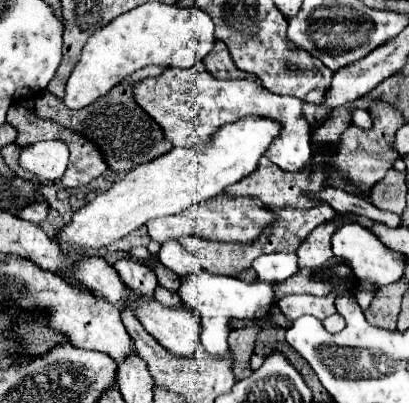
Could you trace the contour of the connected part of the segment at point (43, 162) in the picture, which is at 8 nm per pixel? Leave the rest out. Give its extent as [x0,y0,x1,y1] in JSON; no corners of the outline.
[19,142,69,180]

